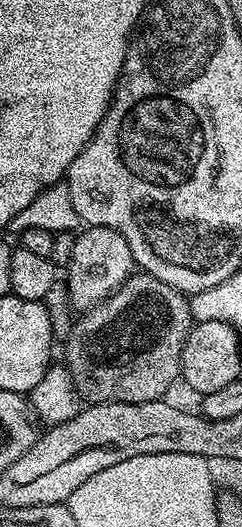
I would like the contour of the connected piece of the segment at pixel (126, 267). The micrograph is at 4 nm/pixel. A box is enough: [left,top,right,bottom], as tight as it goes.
[66,226,136,310]

